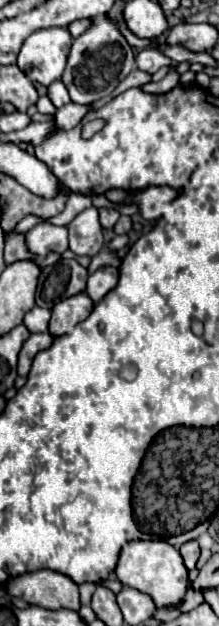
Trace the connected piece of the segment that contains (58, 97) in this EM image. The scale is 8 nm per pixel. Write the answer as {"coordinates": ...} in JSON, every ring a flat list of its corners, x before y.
{"coordinates":[[57,80,57,82,53,82,51,86,49,86,49,100,53,102,53,106,55,108,61,108,61,106,65,106,65,104,69,104,71,100,69,100,69,94,67,94,67,88,63,86,63,82,61,80]]}

